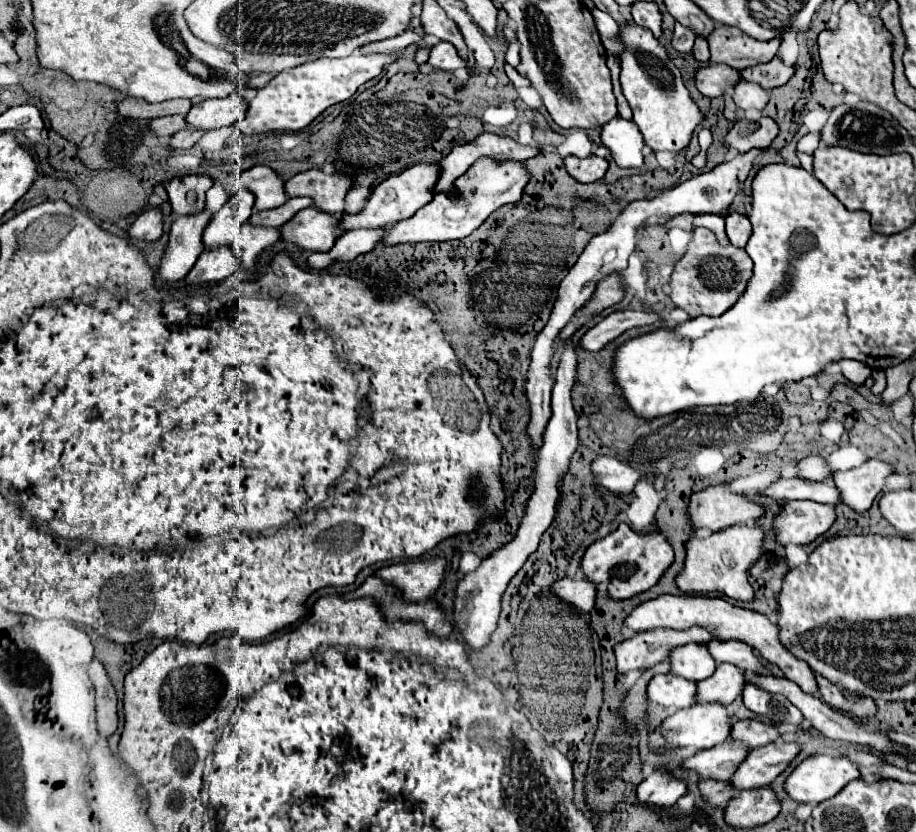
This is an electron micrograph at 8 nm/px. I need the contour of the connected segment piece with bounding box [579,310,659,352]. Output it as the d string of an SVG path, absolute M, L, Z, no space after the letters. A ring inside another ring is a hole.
M617 310L605 316L601 322L597 322L593 328L589 328L583 338L579 340L579 346L589 352L601 350L607 342L615 340L629 328L647 326L647 324L659 324L659 318L653 312L641 312L641 310Z

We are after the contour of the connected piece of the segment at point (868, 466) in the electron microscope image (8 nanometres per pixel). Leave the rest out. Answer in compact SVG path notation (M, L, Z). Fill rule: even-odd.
M867 460L865 464L851 470L837 470L831 474L833 484L841 492L841 502L853 512L863 514L871 508L875 496L883 490L885 478L893 468L881 460Z

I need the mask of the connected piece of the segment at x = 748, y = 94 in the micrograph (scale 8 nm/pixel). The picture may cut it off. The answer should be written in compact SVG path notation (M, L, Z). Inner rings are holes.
M739 82L733 90L733 102L737 104L737 108L741 110L763 110L769 96L767 92L759 86L759 84L753 84L753 82Z

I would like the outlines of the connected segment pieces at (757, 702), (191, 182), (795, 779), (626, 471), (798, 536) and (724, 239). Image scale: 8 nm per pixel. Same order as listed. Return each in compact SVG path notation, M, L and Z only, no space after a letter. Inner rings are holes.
M753 684L743 688L743 702L751 712L765 716L771 722L791 722L795 726L803 722L803 714L785 696L769 694Z
M181 176L173 178L165 190L169 194L169 204L173 206L173 216L199 214L205 208L205 192L213 186L207 176Z
M821 754L805 758L799 766L795 766L783 788L795 802L819 804L833 798L855 778L859 778L859 770L849 762L849 758Z
M597 456L591 464L593 482L609 490L611 494L631 494L633 486L639 482L641 472L621 464L611 456Z
M793 500L779 508L773 518L775 542L787 544L809 544L817 536L825 534L835 520L835 510L829 504L817 504L811 500Z
M702 214L695 215L693 226L704 226L716 234L719 243L723 246L730 244L730 241L725 232L725 220L717 214Z

